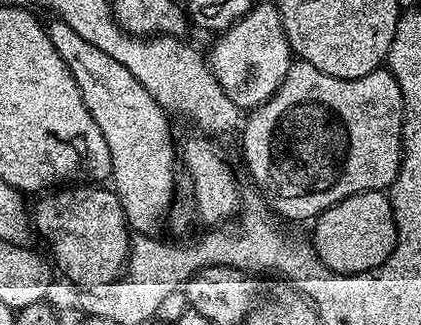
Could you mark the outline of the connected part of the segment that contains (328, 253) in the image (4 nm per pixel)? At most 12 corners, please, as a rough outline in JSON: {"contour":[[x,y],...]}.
{"contour":[[383,190],[346,196],[311,226],[336,276],[377,270],[396,247]]}

